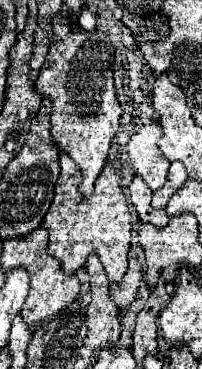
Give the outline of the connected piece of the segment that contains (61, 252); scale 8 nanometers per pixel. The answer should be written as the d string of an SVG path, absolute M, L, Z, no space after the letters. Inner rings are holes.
M66 152L59 155L59 165L60 175L55 184L55 198L43 218L43 228L49 232L47 252L61 262L61 270L67 276L83 268L91 254L97 254L101 260L105 260L107 280L119 284L123 280L123 274L127 272L127 252L131 236L131 214L127 200L121 192L119 172L115 172L115 168L107 164L99 174L93 196L83 200L77 192L77 184L82 181L77 165Z

